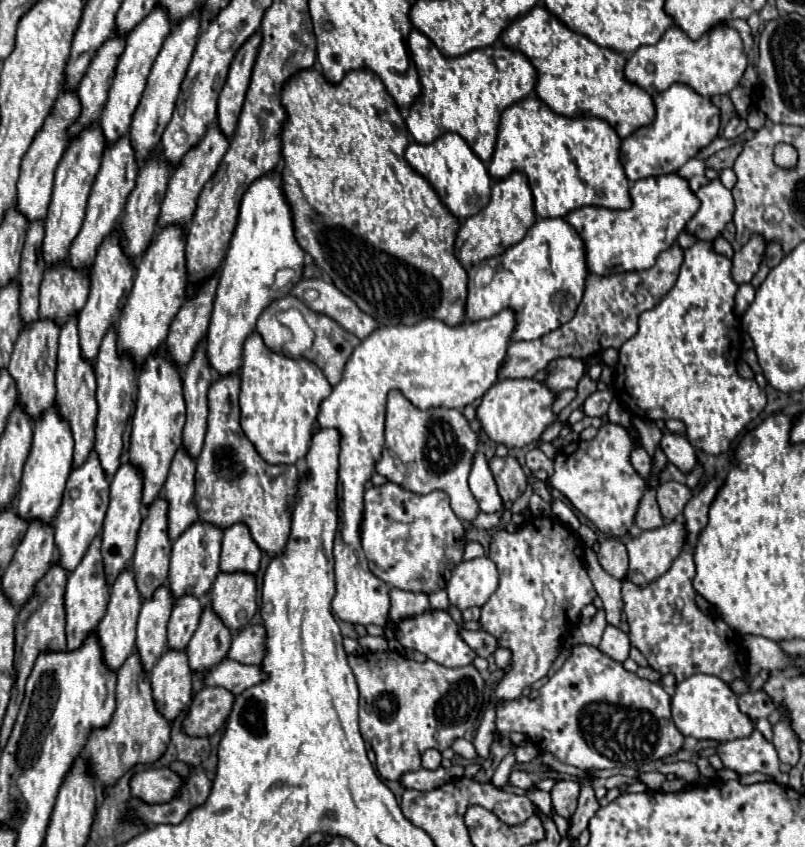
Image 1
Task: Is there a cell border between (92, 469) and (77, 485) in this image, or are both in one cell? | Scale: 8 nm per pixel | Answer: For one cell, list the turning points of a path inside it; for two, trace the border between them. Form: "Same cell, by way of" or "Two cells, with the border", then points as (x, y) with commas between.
Same cell, by way of (79, 479)

